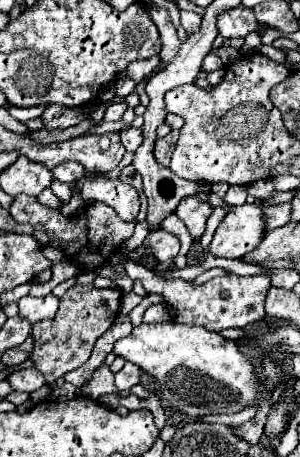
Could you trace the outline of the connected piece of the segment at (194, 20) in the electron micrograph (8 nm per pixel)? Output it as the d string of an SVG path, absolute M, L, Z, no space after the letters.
M181 11L181 25L187 33L197 33L201 29L201 15L193 11Z

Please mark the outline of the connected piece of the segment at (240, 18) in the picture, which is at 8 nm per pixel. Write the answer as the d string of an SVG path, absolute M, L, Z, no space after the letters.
M237 7L237 9L221 13L217 25L219 25L219 33L225 39L247 37L249 33L261 33L263 31L263 25L257 23L253 11L247 7Z

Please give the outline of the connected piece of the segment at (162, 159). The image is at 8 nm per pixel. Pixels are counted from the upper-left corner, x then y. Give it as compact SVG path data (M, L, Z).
M171 131L167 137L157 139L157 143L155 143L155 159L157 159L161 165L169 167L169 163L171 163L169 153L171 153L171 149L175 149L175 141L177 141L177 139L179 139L179 133L177 133L177 131Z

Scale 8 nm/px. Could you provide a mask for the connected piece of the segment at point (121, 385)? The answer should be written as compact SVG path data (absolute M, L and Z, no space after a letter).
M125 363L125 367L115 375L119 391L131 389L133 385L139 383L139 379L141 379L141 369L135 363Z

